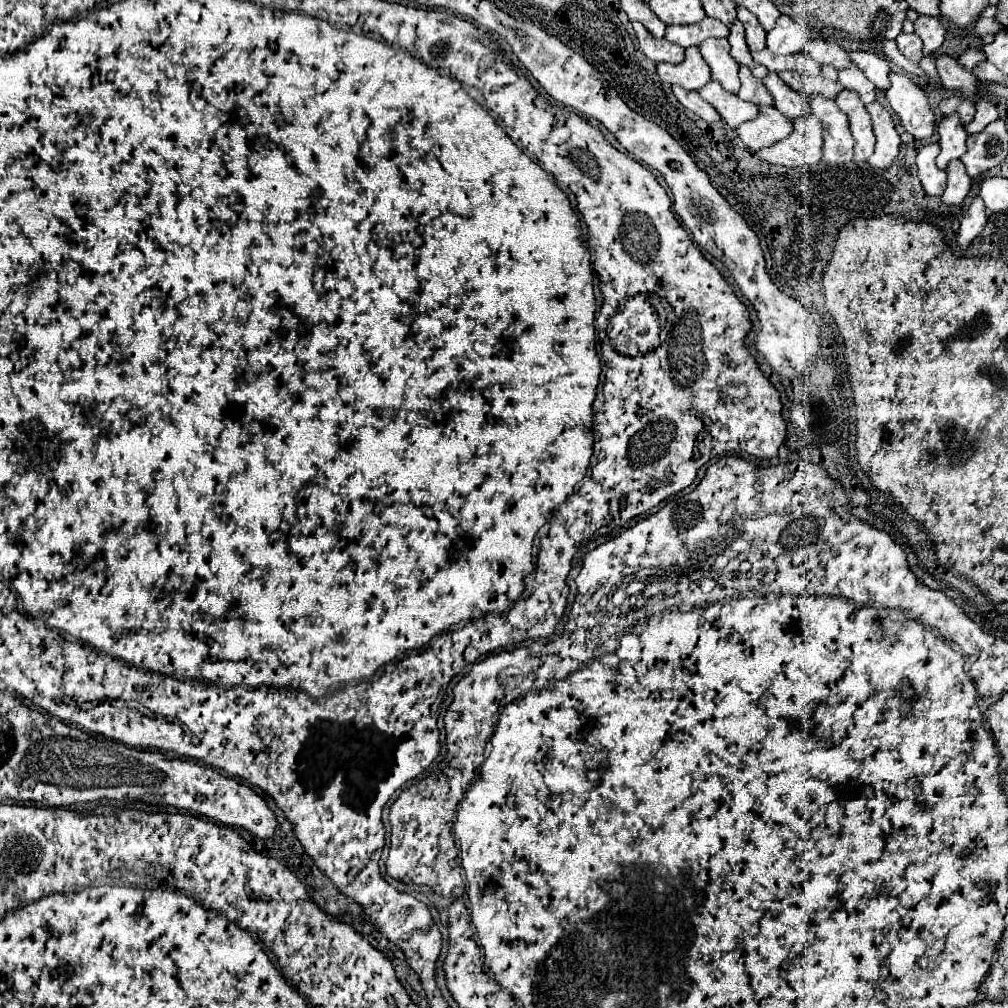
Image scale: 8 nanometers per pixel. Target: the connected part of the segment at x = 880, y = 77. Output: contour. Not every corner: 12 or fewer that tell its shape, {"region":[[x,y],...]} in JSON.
{"region":[[855,51],[851,61],[881,91],[889,85],[889,63]]}

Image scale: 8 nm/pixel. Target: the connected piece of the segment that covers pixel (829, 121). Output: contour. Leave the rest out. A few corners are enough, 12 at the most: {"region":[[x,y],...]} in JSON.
{"region":[[807,97],[823,123],[823,163],[853,159],[853,135],[837,103]]}

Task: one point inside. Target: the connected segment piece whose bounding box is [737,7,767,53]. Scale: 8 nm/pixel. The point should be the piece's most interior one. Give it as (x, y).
(755, 34)

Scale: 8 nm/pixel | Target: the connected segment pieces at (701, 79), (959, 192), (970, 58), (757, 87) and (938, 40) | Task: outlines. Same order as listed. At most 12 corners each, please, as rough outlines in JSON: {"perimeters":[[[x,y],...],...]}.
{"perimeters":[[[697,47],[679,65],[657,63],[661,81],[699,91],[711,71]],[[959,159],[947,165],[945,205],[961,205],[971,187]],[[979,47],[965,51],[957,59],[963,69],[971,71],[973,65],[985,59]],[[741,67],[739,97],[755,105],[773,105],[771,93]],[[921,15],[915,33],[923,55],[933,55],[945,41],[939,17]]]}

